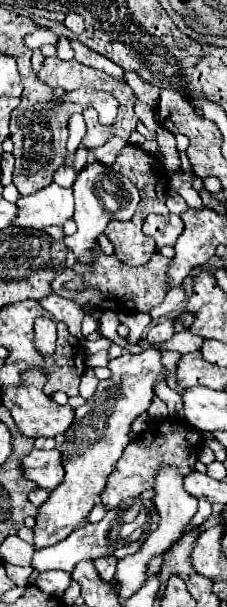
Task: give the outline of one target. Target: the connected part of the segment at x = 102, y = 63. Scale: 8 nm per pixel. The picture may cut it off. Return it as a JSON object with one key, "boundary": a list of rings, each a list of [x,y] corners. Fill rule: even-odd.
{"boundary":[[[70,41],[70,43],[72,43],[72,49],[74,49],[74,53],[76,53],[74,59],[76,59],[78,63],[84,63],[84,65],[88,65],[88,67],[106,71],[106,75],[110,73],[110,77],[114,77],[114,79],[118,79],[118,81],[124,79],[124,71],[122,71],[116,63],[112,63],[112,61],[108,61],[106,57],[102,57],[102,55],[98,55],[98,53],[90,51],[90,49],[86,49],[80,41]]]}

